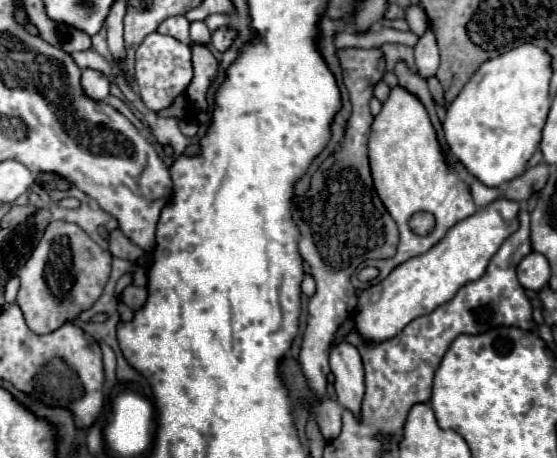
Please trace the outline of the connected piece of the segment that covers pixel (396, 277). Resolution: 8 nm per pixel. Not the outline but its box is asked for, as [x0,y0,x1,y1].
[357,197,521,341]

